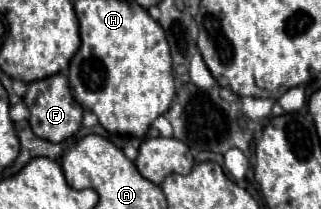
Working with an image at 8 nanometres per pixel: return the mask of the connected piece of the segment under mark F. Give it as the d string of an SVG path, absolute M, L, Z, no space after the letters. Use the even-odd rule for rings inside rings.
M53 74L49 78L37 80L37 82L29 82L27 84L27 92L23 96L25 106L29 108L31 116L29 116L29 124L33 128L33 132L37 136L43 136L45 140L67 140L71 138L79 126L81 126L81 118L83 118L83 108L75 102L71 88L69 88L69 80L65 74Z

